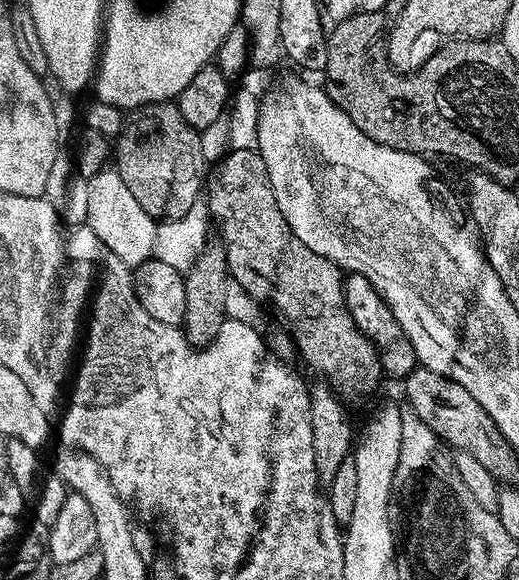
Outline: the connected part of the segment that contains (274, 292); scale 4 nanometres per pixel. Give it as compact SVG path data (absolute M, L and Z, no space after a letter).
M255 149L236 150L217 161L216 167L208 180L208 191L204 200L210 203L209 215L218 219L222 227L220 243L226 248L226 270L233 283L258 302L270 300L278 316L290 327L290 336L298 347L300 355L306 359L310 368L319 372L319 377L329 384L343 401L362 400L370 396L384 379L381 360L373 341L355 326L345 306L345 290L343 288L344 272L328 258L308 250L296 234L292 234L292 226L284 222L284 214L280 214L280 206L276 206L274 191L266 176L264 158Z

